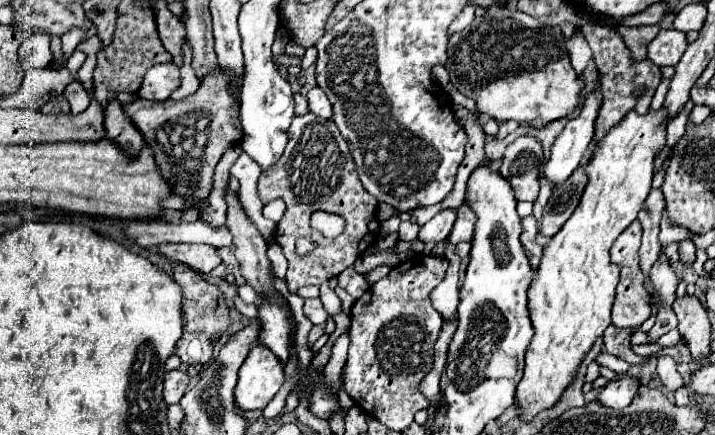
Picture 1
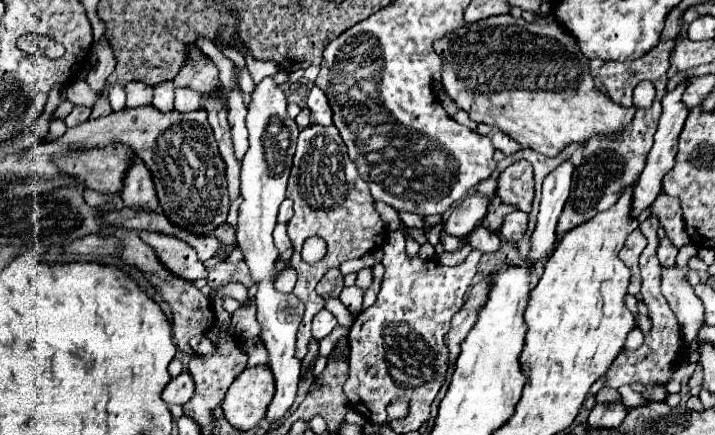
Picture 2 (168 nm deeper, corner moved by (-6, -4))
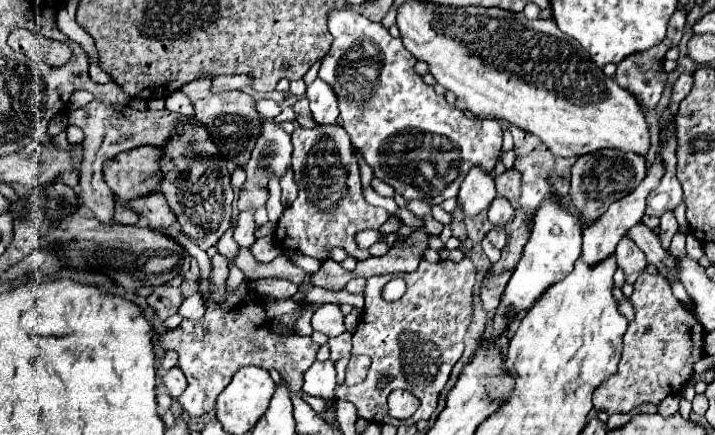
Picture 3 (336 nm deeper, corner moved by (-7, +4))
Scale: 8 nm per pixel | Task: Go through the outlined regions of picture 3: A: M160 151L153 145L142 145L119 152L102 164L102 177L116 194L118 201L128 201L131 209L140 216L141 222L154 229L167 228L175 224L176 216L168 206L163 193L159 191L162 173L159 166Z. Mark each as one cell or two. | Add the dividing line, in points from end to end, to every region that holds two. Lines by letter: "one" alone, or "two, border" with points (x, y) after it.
A: two, border (158, 191), (151, 190), (128, 201)

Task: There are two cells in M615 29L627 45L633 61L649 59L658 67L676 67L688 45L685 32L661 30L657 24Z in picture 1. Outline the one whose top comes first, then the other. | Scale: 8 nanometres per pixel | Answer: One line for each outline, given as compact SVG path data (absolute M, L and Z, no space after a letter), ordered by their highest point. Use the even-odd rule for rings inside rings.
M657 24L619 26L616 33L623 38L624 45L627 45L633 61L647 59L647 43L652 41L661 30Z
M659 30L658 35L647 43L647 59L658 67L676 67L687 48L686 40L685 32Z

